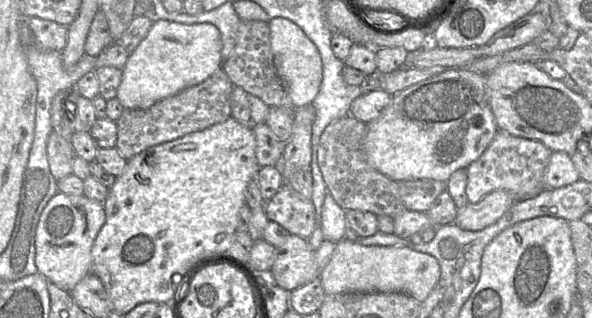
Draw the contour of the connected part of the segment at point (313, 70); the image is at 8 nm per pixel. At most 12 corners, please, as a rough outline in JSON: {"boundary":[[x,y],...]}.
{"boundary":[[270,19],[271,52],[293,108],[322,82],[316,45],[294,22]]}

